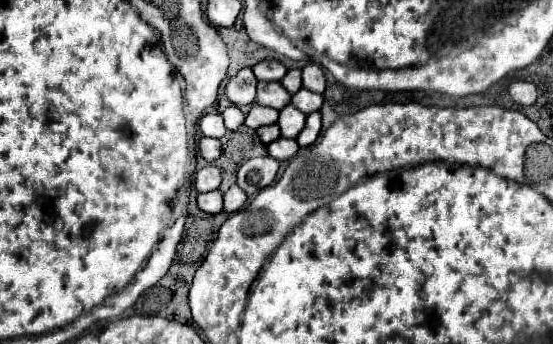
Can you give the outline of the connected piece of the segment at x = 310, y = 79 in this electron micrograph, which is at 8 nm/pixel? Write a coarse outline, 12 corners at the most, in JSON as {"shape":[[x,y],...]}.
{"shape":[[308,63],[302,69],[302,85],[324,93],[326,77],[322,67]]}

